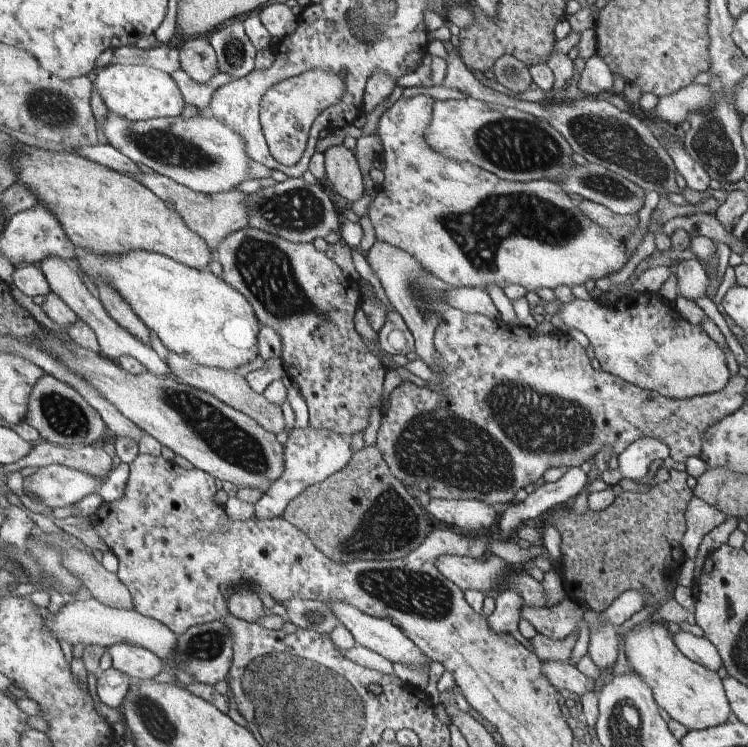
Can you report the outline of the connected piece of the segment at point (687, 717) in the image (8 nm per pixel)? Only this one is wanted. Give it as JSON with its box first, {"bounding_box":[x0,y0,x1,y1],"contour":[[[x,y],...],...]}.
{"bounding_box":[624,622,732,731],"contour":[[[641,622],[632,626],[624,635],[625,654],[630,670],[652,688],[654,700],[664,708],[670,718],[681,722],[688,731],[704,730],[722,725],[731,718],[732,709],[728,702],[722,679],[717,671],[686,658],[678,650],[672,633],[664,622]]]}

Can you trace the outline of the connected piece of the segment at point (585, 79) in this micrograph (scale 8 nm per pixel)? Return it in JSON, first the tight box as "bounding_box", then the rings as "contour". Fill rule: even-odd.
{"bounding_box":[578,54,612,98],"contour":[[[594,54],[585,60],[585,68],[580,75],[578,88],[589,98],[600,92],[611,92],[612,72],[600,56]]]}

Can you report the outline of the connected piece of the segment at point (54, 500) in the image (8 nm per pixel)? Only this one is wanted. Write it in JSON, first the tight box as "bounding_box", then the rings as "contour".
{"bounding_box":[24,464,113,509],"contour":[[[60,464],[46,465],[24,478],[25,494],[36,502],[51,509],[70,506],[88,494],[97,492],[106,482],[113,469],[106,476],[96,478]]]}

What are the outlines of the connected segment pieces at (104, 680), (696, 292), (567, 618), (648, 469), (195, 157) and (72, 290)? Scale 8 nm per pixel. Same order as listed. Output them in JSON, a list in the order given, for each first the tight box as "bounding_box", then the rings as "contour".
[{"bounding_box":[97,666,131,708],"contour":[[[113,666],[97,677],[97,694],[100,700],[110,706],[110,708],[118,708],[127,698],[128,688],[131,680],[127,674],[122,674]]]},{"bounding_box":[677,258,709,301],"contour":[[[697,258],[684,260],[677,268],[677,289],[679,296],[696,301],[706,293],[709,278],[704,265]]]},{"bounding_box":[520,596,590,642],"contour":[[[564,596],[556,606],[528,608],[523,605],[520,616],[528,620],[537,632],[546,638],[554,642],[562,642],[576,631],[579,622],[589,610],[590,608],[580,606],[578,602]]]},{"bounding_box":[617,437,670,482],"contour":[[[640,437],[624,451],[617,453],[618,467],[624,478],[643,482],[652,474],[656,465],[670,456],[666,442],[656,437]]]},{"bounding_box":[98,112,250,194],"contour":[[[109,112],[106,122],[98,126],[98,131],[102,141],[116,148],[126,158],[131,158],[132,162],[144,164],[152,168],[154,172],[167,176],[190,190],[202,192],[202,194],[230,191],[248,179],[250,157],[246,154],[244,137],[234,132],[224,122],[220,122],[218,118],[214,118],[214,115],[209,112],[201,112],[191,118],[176,116],[176,118],[155,118],[145,121],[131,121]]]},{"bounding_box":[39,256,171,377],"contour":[[[48,256],[39,265],[43,266],[44,274],[47,275],[48,284],[52,287],[52,293],[57,294],[64,301],[64,304],[67,304],[76,313],[77,318],[80,318],[90,326],[90,330],[94,332],[99,342],[99,352],[103,356],[116,362],[118,362],[120,356],[132,356],[142,366],[146,366],[146,371],[152,372],[156,376],[164,377],[171,375],[169,366],[160,359],[160,356],[158,356],[152,347],[146,346],[145,342],[134,338],[130,332],[122,328],[122,326],[111,318],[100,302],[100,299],[95,298],[84,282],[82,282],[81,276],[71,261],[57,256]]]}]

